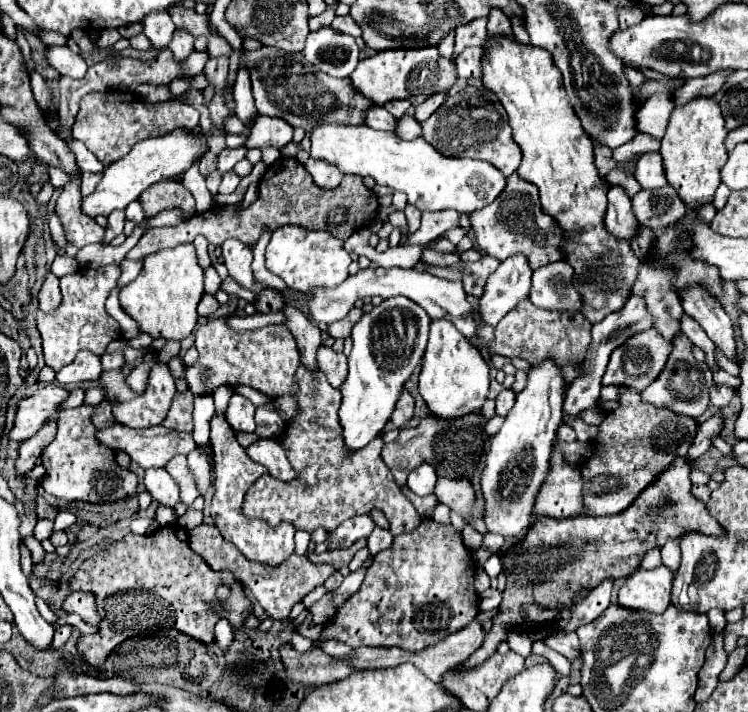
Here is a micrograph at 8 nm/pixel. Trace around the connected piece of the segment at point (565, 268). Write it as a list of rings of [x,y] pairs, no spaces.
[[[566,260],[534,270],[530,302],[542,310],[580,310],[582,296],[576,292],[572,278],[574,270],[570,264],[566,264]]]

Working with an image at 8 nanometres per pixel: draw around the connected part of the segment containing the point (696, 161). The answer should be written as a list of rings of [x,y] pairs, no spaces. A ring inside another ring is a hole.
[[[700,96],[698,100],[690,100],[688,104],[672,110],[666,136],[662,138],[660,156],[664,160],[668,184],[676,188],[678,196],[688,204],[688,208],[712,202],[712,196],[720,184],[720,168],[728,160],[728,152],[724,148],[726,136],[728,130],[724,128],[720,106],[712,96]]]

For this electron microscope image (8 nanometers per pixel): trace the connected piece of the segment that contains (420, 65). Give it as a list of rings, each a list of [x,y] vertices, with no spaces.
[[[438,46],[434,48],[396,48],[382,50],[366,60],[358,62],[358,68],[350,74],[352,86],[376,104],[390,100],[410,100],[412,106],[422,104],[426,98],[438,92],[448,92],[458,80],[456,68],[450,58],[442,58]]]

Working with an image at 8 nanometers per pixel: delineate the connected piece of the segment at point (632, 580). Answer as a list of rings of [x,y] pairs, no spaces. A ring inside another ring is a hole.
[[[658,566],[654,570],[638,568],[620,588],[618,604],[624,608],[662,614],[670,606],[672,580],[674,572],[666,566]]]

